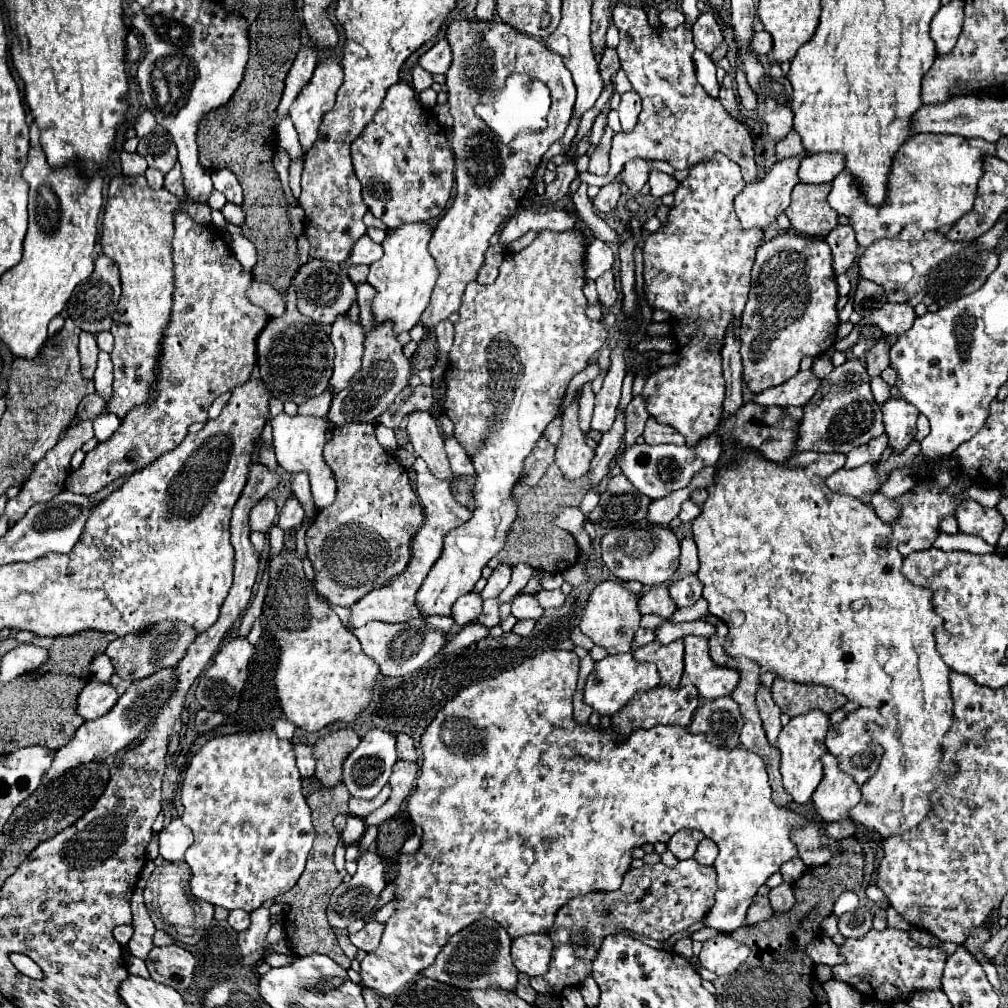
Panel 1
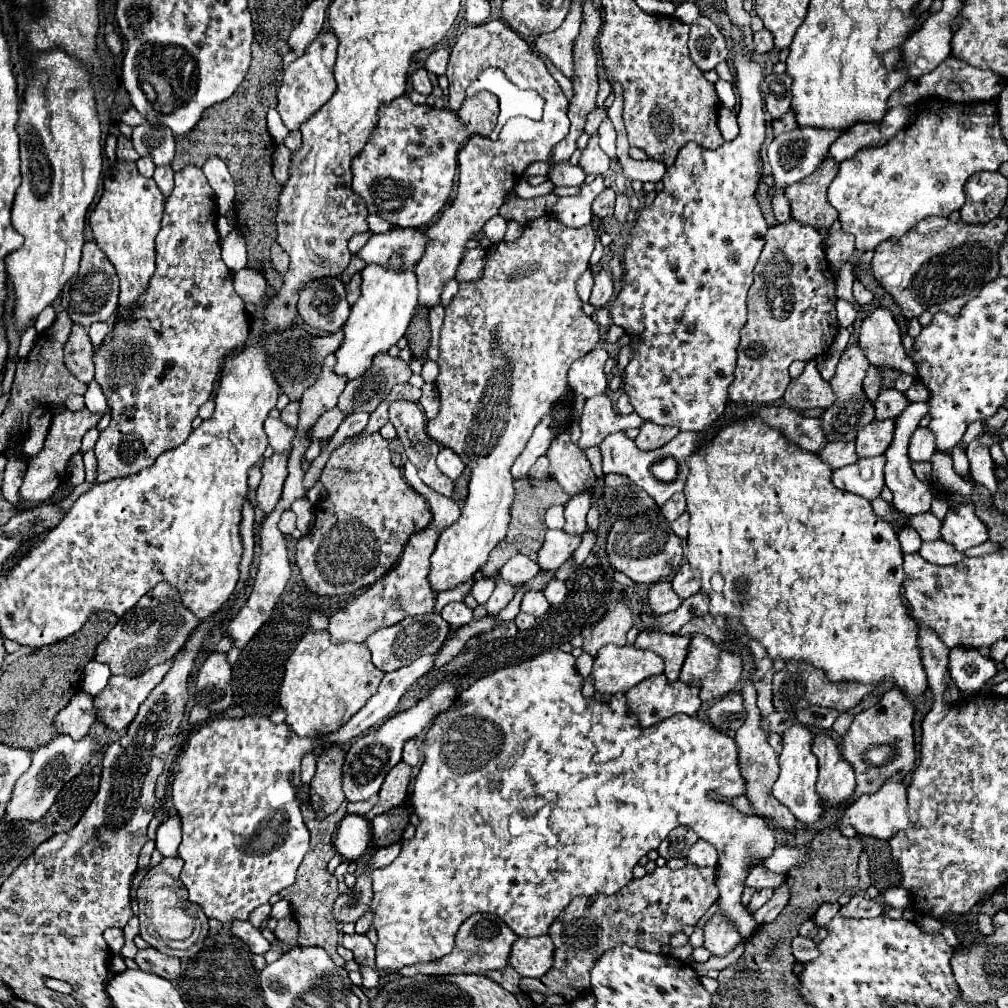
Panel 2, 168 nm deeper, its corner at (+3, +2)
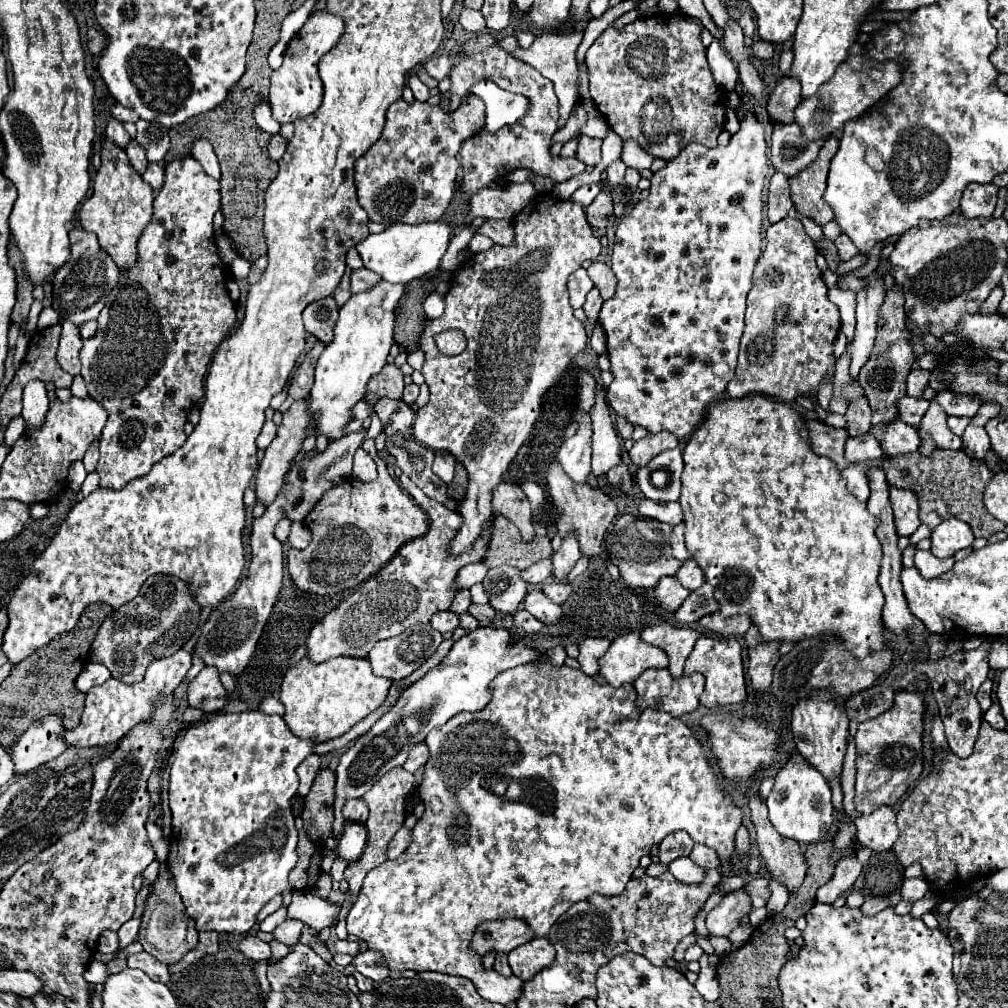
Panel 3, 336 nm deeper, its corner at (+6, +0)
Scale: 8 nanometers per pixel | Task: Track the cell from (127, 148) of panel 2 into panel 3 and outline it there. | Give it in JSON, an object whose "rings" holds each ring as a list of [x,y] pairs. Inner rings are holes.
{"rings":[[[111,118],[109,120],[109,124],[107,124],[107,130],[105,130],[105,134],[107,134],[107,138],[109,140],[113,140],[117,146],[121,146],[121,148],[125,148],[127,146],[127,142],[129,142],[129,132],[123,128],[123,124],[119,122],[119,120],[115,120],[115,118]]]}

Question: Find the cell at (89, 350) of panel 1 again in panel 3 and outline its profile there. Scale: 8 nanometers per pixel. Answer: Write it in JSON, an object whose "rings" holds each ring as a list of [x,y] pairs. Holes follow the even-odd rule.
{"rings":[[[63,320],[61,322],[61,340],[59,340],[59,350],[57,350],[57,360],[61,364],[63,370],[67,370],[71,376],[81,372],[81,364],[79,364],[79,350],[83,346],[83,340],[79,336],[79,328],[69,322]]]}

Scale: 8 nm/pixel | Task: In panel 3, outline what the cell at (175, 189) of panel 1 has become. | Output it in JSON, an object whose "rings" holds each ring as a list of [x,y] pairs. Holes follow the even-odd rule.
{"rings":[[[159,162],[149,164],[147,170],[145,170],[145,174],[141,174],[141,178],[143,178],[147,184],[151,184],[151,188],[153,188],[155,192],[159,192],[161,186],[163,186],[163,180],[165,180],[163,164],[159,164]]]}

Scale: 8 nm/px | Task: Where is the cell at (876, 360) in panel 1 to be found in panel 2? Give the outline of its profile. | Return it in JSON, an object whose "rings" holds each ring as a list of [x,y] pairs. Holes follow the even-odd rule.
{"rings":[[[870,366],[868,372],[866,372],[866,378],[864,378],[864,392],[866,392],[866,396],[868,396],[872,402],[874,402],[874,398],[876,398],[878,392],[880,392],[880,384],[882,384],[882,380],[880,380],[878,368],[876,368],[876,366]]]}

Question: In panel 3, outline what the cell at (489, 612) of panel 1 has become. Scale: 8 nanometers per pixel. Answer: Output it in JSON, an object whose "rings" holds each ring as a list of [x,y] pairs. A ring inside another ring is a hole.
{"rings":[[[515,566],[491,568],[483,580],[489,604],[507,614],[515,614],[525,594],[529,592],[529,582],[521,578],[521,570]]]}

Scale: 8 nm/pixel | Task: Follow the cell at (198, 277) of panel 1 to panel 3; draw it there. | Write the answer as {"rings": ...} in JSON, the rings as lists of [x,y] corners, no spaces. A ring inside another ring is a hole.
{"rings":[[[175,158],[173,162],[165,164],[165,182],[163,188],[157,192],[155,202],[153,202],[153,218],[151,222],[145,226],[145,230],[141,232],[141,238],[137,242],[137,262],[131,268],[121,270],[121,278],[117,282],[117,286],[113,288],[113,294],[109,294],[109,302],[105,302],[105,308],[101,310],[99,318],[97,318],[97,336],[89,338],[83,342],[83,348],[79,352],[79,360],[81,360],[81,376],[87,384],[89,396],[99,402],[107,412],[109,412],[109,420],[103,428],[103,434],[99,438],[99,446],[101,446],[101,458],[97,464],[97,474],[101,476],[101,488],[109,488],[109,490],[121,490],[125,484],[129,484],[135,478],[145,476],[153,464],[157,464],[161,458],[173,454],[185,440],[185,432],[183,426],[187,422],[187,414],[189,410],[203,398],[205,394],[205,374],[207,374],[207,366],[213,358],[213,352],[217,348],[217,344],[221,340],[225,340],[235,322],[235,304],[231,302],[231,298],[227,296],[227,278],[225,278],[225,264],[219,260],[217,256],[217,248],[215,248],[215,240],[213,240],[213,216],[221,206],[221,196],[219,196],[219,182],[215,178],[209,178],[203,170],[203,166],[193,158]]]}

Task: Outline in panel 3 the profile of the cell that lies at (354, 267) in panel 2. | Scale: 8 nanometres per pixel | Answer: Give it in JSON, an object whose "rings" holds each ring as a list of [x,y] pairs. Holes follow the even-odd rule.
{"rings":[[[347,270],[347,274],[343,276],[341,284],[337,286],[337,290],[335,290],[335,294],[333,294],[333,300],[337,302],[339,308],[341,308],[341,306],[349,300],[349,296],[351,296],[351,290],[349,290],[349,278],[351,278],[351,270]]]}

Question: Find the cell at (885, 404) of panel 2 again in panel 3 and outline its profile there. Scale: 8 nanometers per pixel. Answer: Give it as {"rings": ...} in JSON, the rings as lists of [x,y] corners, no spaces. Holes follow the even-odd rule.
{"rings":[[[905,396],[901,398],[899,402],[899,418],[911,426],[919,426],[923,414],[927,412],[929,408],[929,402],[927,400],[919,400],[919,398],[911,398],[911,396]]]}

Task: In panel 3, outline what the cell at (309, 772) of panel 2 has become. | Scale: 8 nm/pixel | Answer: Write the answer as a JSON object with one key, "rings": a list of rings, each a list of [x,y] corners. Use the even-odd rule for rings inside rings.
{"rings":[[[317,754],[305,758],[305,762],[299,764],[299,768],[297,768],[297,776],[299,776],[299,782],[301,782],[301,784],[299,784],[299,790],[297,790],[299,796],[307,796],[307,794],[309,794],[311,784],[313,784],[313,780],[315,780],[319,768],[321,768],[321,758],[319,758]]]}

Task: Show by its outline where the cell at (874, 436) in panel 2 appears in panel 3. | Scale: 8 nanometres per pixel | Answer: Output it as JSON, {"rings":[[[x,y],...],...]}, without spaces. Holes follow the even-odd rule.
{"rings":[[[897,418],[897,422],[889,422],[887,426],[879,426],[871,430],[875,438],[879,438],[881,448],[889,456],[899,456],[899,454],[909,454],[919,448],[919,434],[917,428],[905,424],[903,420]]]}

